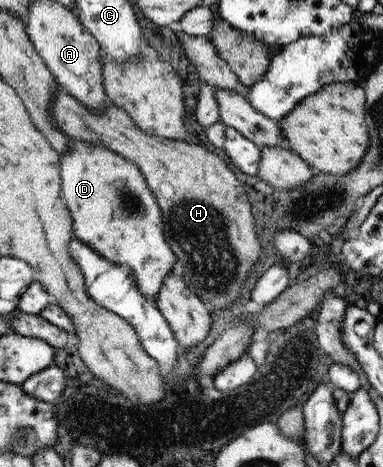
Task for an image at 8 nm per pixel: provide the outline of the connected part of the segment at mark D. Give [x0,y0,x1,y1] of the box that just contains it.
[61,139,176,301]

